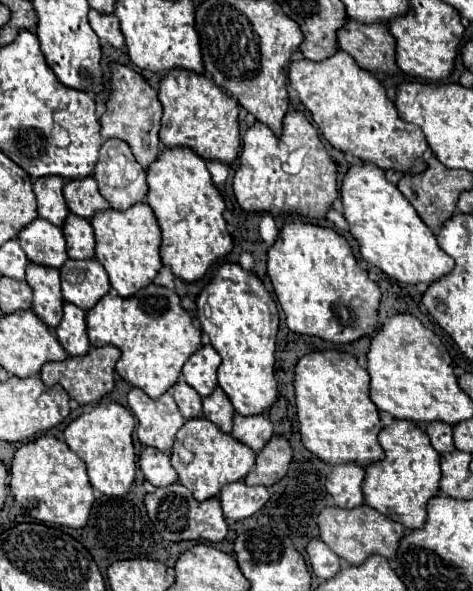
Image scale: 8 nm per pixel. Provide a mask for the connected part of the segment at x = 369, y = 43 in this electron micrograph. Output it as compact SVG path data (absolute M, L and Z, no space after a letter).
M348 19L346 25L338 31L338 43L340 49L352 55L352 59L358 63L358 67L370 71L370 73L386 73L386 75L398 75L400 69L396 65L396 39L390 35L388 27L384 23L372 23L372 25L362 25L356 23L354 19Z

